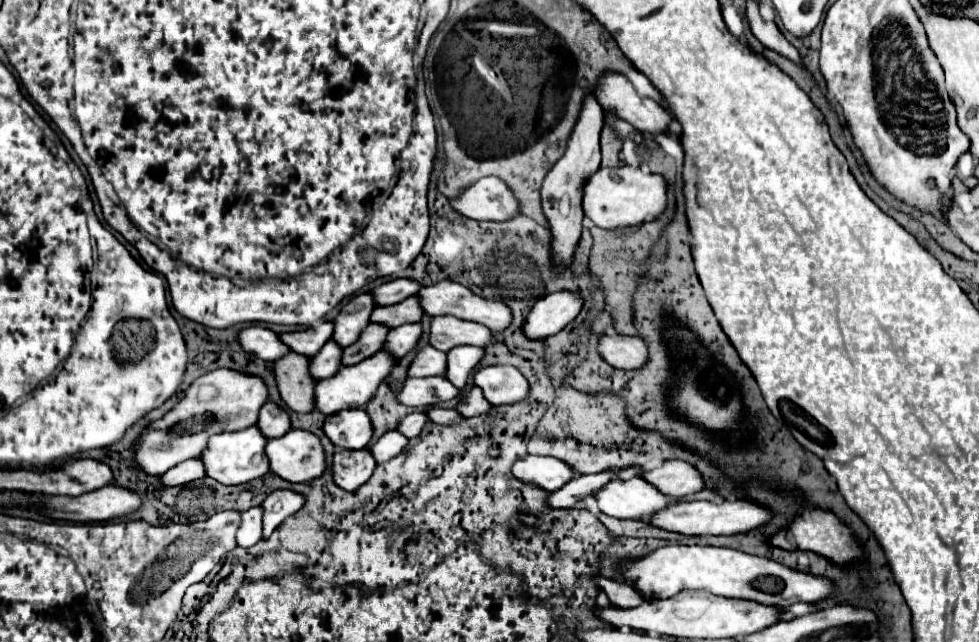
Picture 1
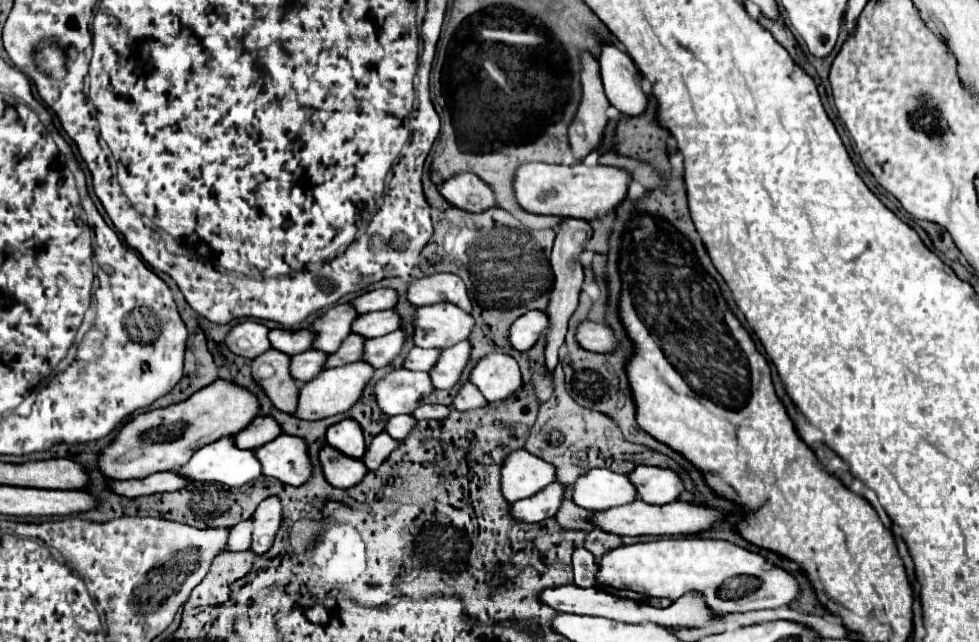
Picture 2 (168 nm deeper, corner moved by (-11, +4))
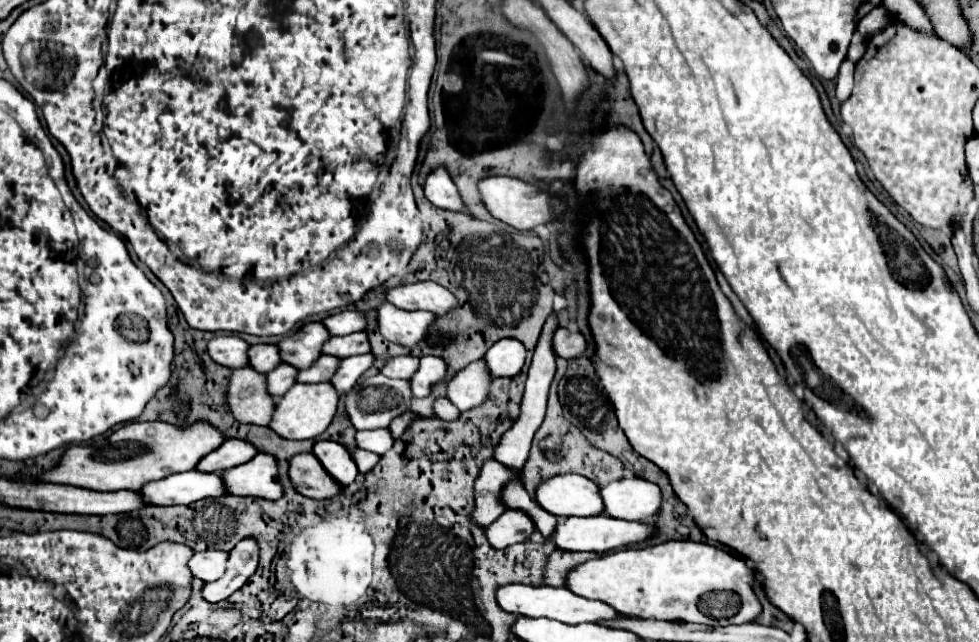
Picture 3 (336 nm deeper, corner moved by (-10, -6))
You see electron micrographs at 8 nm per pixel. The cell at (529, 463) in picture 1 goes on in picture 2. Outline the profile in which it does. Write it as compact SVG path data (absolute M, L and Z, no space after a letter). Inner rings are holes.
M518 449L510 453L500 469L500 491L508 503L532 497L546 485L554 483L556 471L540 457Z

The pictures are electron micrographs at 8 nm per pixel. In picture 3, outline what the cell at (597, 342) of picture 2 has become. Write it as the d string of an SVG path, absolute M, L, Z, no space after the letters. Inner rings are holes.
M559 327L555 331L555 337L553 337L553 347L555 347L555 353L559 357L575 359L575 357L581 357L587 351L587 339L579 331L571 333L569 329Z

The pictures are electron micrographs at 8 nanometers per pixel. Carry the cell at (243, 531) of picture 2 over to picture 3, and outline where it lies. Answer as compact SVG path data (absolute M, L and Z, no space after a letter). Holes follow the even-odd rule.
M201 551L191 557L189 567L191 573L203 581L215 581L225 573L227 567L227 551Z

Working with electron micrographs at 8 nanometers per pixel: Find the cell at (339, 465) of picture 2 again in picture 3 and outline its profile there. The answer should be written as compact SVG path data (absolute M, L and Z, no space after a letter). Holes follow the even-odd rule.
M313 453L295 455L291 461L289 477L295 489L311 499L333 499L343 491L343 487L331 479L331 475L325 471L325 467L321 467L319 459L315 459Z

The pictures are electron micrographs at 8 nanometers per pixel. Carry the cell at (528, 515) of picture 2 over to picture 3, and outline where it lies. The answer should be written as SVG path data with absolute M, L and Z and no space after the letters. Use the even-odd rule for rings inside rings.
M507 509L495 523L491 523L485 533L487 539L491 543L491 547L495 549L505 549L509 545L521 543L525 539L529 539L535 531L535 523L533 519L525 513L525 511L511 511Z

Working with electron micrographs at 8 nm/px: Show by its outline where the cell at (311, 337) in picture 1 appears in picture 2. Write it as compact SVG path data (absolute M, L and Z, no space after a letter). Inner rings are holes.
M272 329L268 333L268 341L272 349L278 349L286 355L296 355L312 347L314 333L310 329L300 329L300 331L288 331L288 329Z

